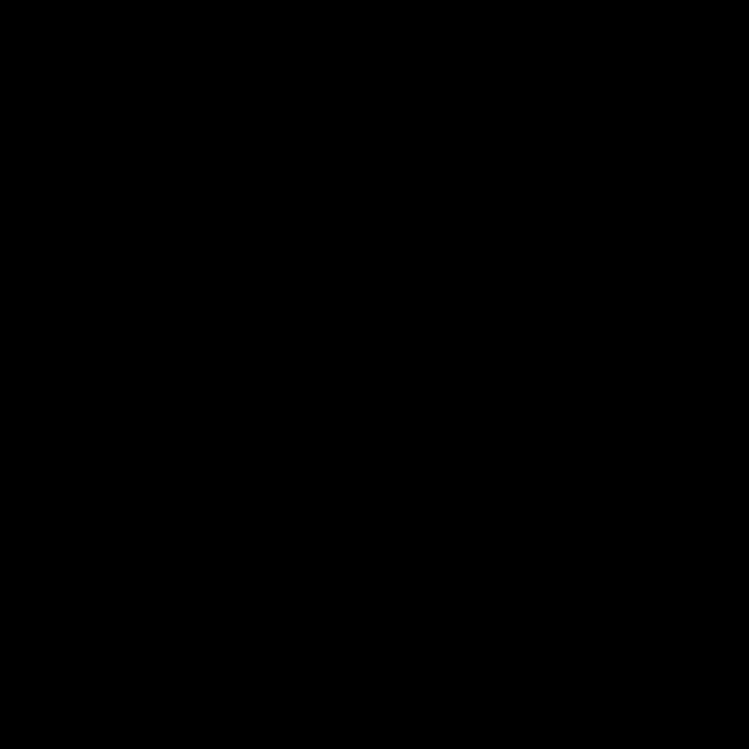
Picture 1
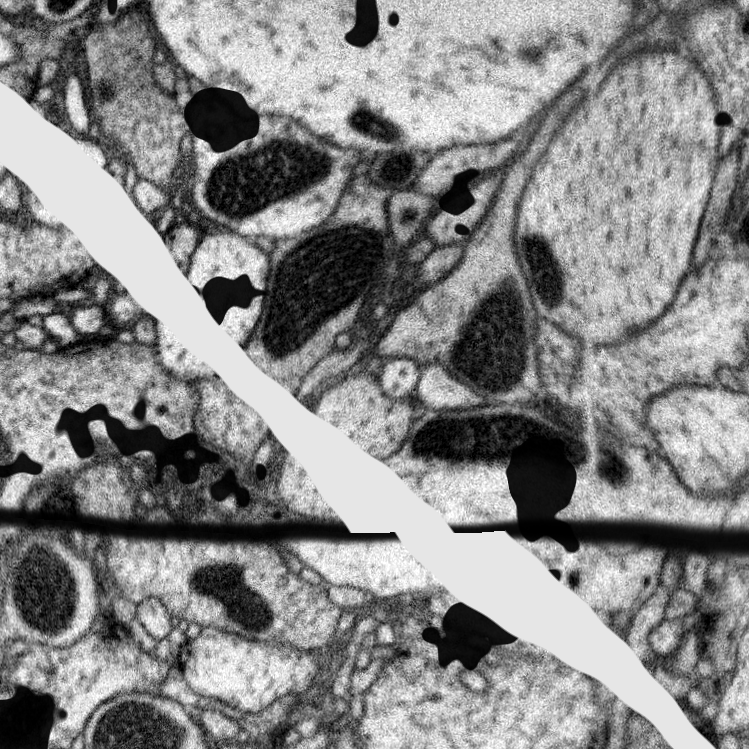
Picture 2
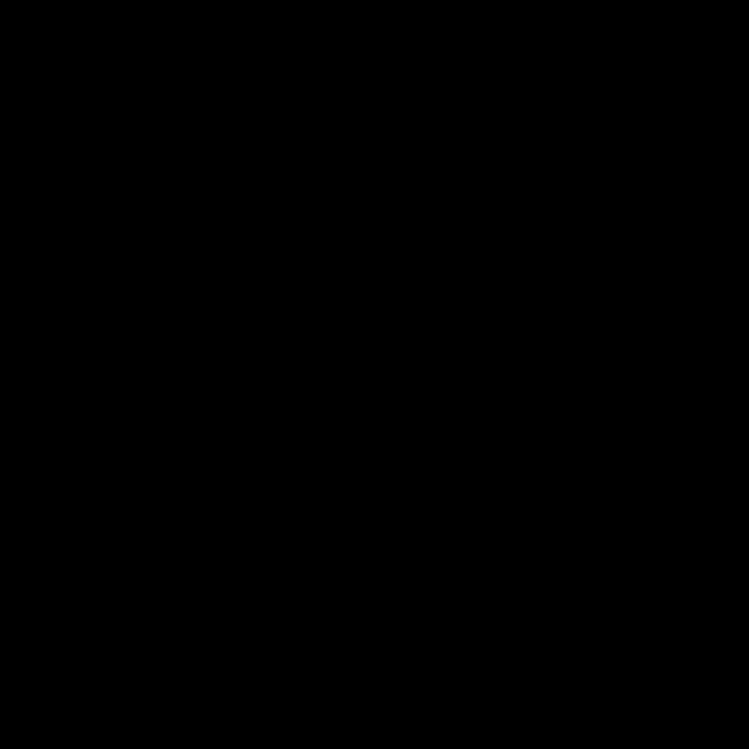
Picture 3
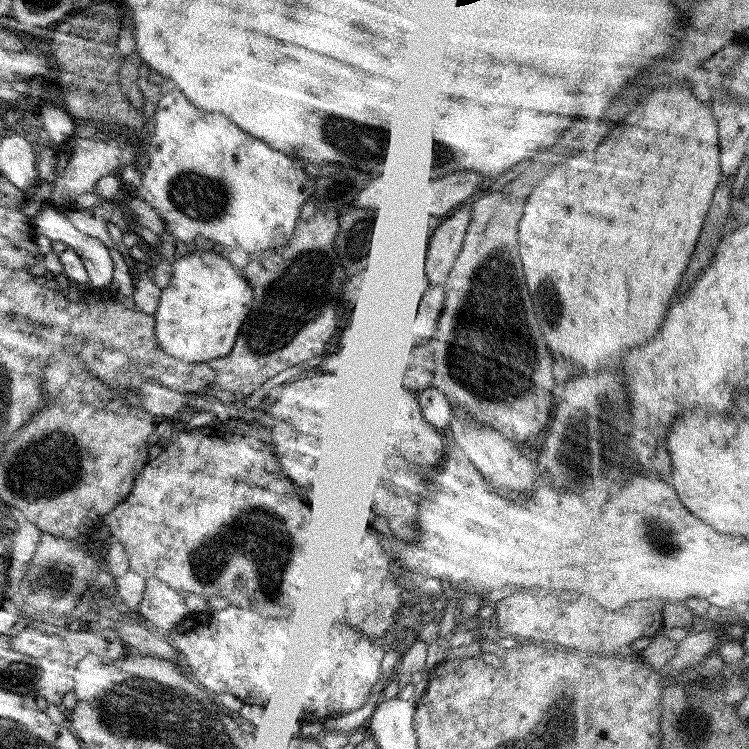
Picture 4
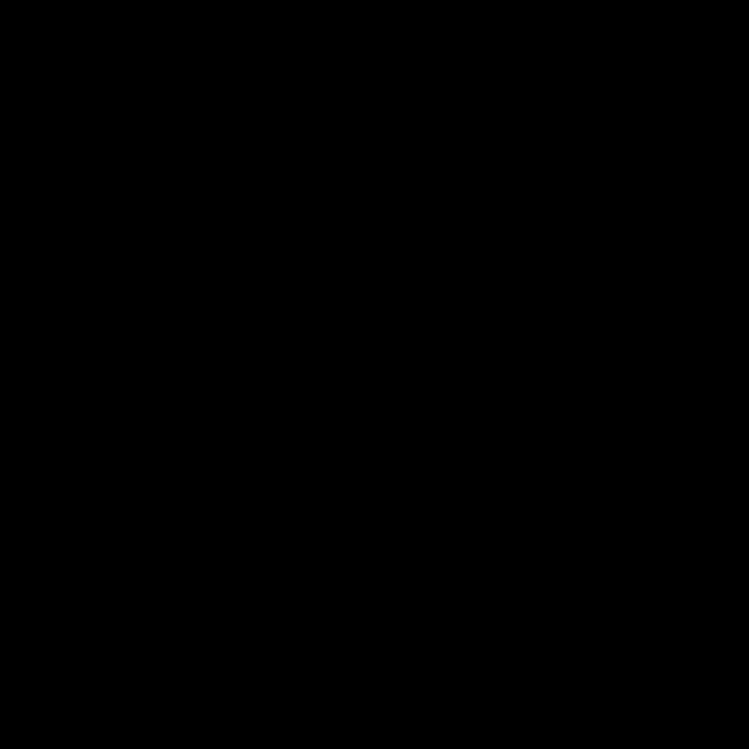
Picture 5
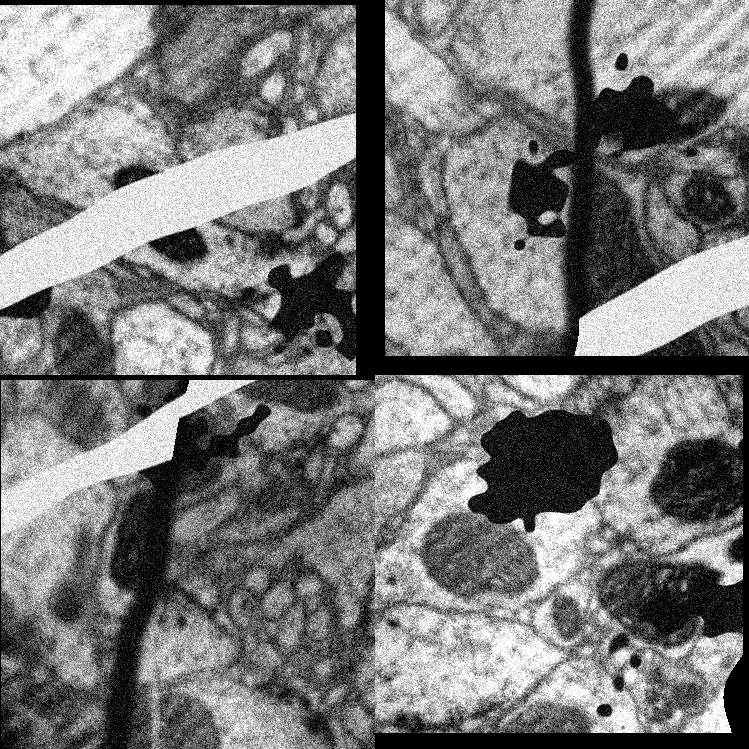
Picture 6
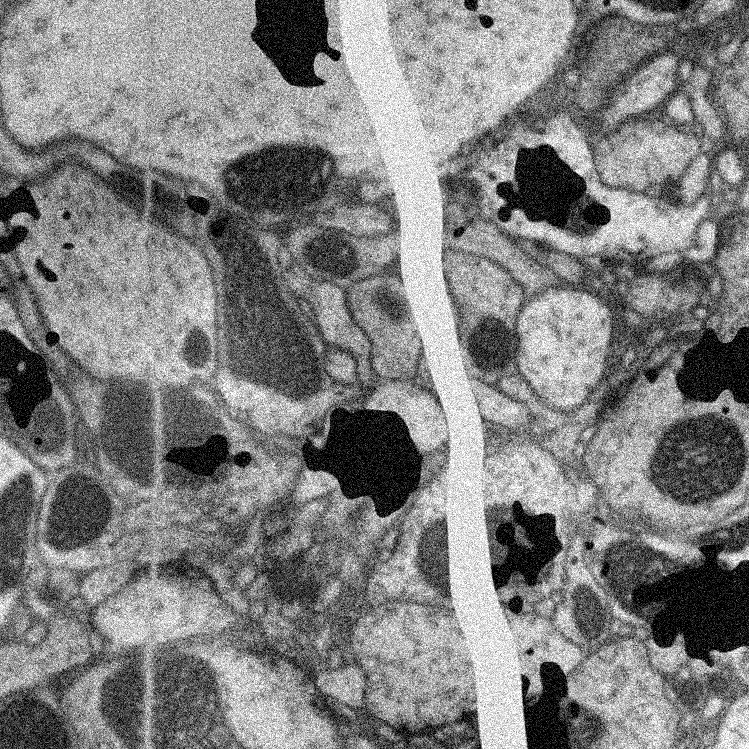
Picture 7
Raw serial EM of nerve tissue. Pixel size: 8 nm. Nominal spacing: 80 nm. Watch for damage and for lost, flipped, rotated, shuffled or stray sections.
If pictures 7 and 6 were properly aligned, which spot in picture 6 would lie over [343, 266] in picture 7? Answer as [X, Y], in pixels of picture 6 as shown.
[708, 210]

